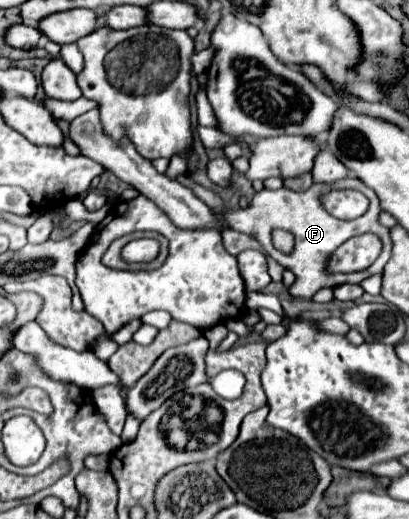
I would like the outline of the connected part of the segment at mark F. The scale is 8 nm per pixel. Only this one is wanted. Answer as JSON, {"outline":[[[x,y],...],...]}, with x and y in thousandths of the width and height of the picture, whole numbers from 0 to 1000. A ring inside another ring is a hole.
{"outline":[[[440,337],[435,349],[440,349],[445,356],[455,356],[455,360],[465,360],[465,364],[469,364],[504,395],[513,395],[518,403],[548,407],[548,418],[553,418],[553,426],[557,426],[557,434],[562,434],[567,441],[577,441],[577,445],[587,445],[587,449],[626,449],[626,461],[641,468],[645,484],[650,484],[660,495],[670,495],[689,514],[709,518],[709,522],[724,530],[724,541],[704,553],[704,565],[709,565],[719,576],[763,576],[768,565],[778,565],[778,561],[792,557],[792,553],[817,557],[817,553],[826,553],[826,549],[836,549],[836,545],[885,545],[890,538],[934,526],[939,511],[944,511],[949,499],[954,499],[958,464],[954,464],[954,445],[924,430],[924,407],[929,407],[924,376],[919,376],[905,360],[895,360],[880,345],[851,341],[851,345],[836,345],[836,349],[826,349],[826,353],[812,353],[812,360],[802,360],[802,356],[792,356],[792,353],[768,353],[753,368],[709,368],[709,364],[699,364],[699,360],[689,360],[689,364],[680,364],[680,368],[641,364],[641,368],[631,368],[631,372],[621,376],[611,399],[601,399],[601,403],[577,403],[577,407],[553,407],[548,395],[543,395],[543,383],[538,383],[528,372],[499,364],[499,360],[489,360],[489,356],[479,356],[474,349],[465,349],[460,337]],[[817,364],[875,364],[875,368],[885,368],[885,372],[905,383],[900,407],[895,407],[885,418],[861,422],[861,426],[817,422],[817,418],[802,414],[797,403],[787,399],[787,376],[797,376],[797,372],[807,372],[807,368],[817,368]],[[665,434],[719,453],[719,480],[714,480],[714,487],[689,487],[689,484],[680,484],[680,480],[665,472],[665,453],[660,453],[660,449],[665,449]],[[885,449],[914,449],[914,453],[924,453],[924,457],[934,461],[934,472],[939,472],[939,476],[934,476],[934,487],[929,487],[929,495],[919,499],[919,507],[910,507],[895,522],[875,522],[875,526],[802,530],[802,526],[792,522],[792,503],[797,503],[802,487],[817,484],[822,476],[831,476],[831,472],[836,472],[841,464],[851,464],[856,457],[885,453]]]}

